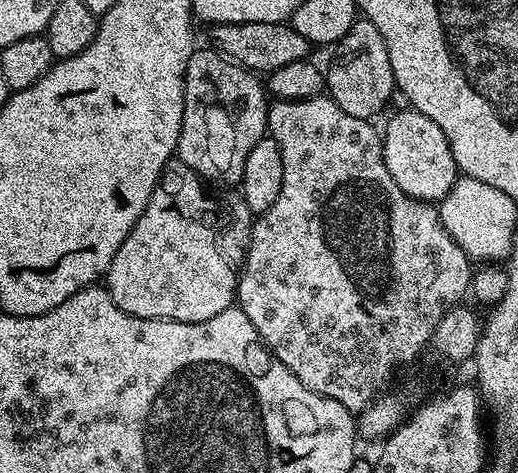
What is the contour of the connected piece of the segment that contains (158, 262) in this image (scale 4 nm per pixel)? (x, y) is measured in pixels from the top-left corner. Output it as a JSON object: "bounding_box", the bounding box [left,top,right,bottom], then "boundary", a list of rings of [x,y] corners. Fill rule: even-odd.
{"bounding_box":[104,158,236,324],"boundary":[[[172,158],[166,163],[162,171],[162,176],[158,180],[156,190],[152,194],[152,198],[144,210],[144,214],[140,214],[140,218],[132,226],[128,238],[124,238],[120,250],[116,250],[116,258],[112,258],[110,268],[104,277],[105,287],[116,302],[116,306],[120,306],[120,310],[124,310],[136,318],[144,318],[145,320],[175,320],[176,322],[191,324],[192,322],[204,322],[208,318],[216,318],[216,314],[228,310],[235,303],[236,272],[230,263],[226,261],[224,254],[220,254],[220,250],[218,249],[218,237],[215,229],[210,229],[210,220],[206,217],[206,192],[202,187],[204,187],[203,181],[182,160]]]}

